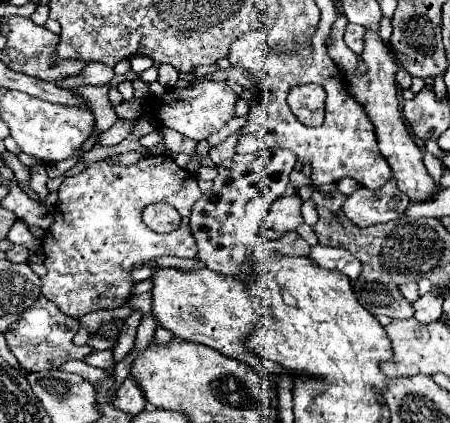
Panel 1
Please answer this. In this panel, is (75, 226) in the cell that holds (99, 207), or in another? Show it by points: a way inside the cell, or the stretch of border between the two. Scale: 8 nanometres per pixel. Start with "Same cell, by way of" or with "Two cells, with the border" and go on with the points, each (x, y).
Same cell, by way of (90, 222)

